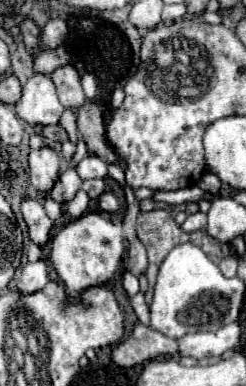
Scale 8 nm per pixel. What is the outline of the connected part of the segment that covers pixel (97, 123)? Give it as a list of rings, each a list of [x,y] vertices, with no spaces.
[[[86,101],[82,109],[78,109],[78,131],[90,153],[100,157],[104,163],[118,163],[114,149],[106,141],[106,127],[98,103]]]

